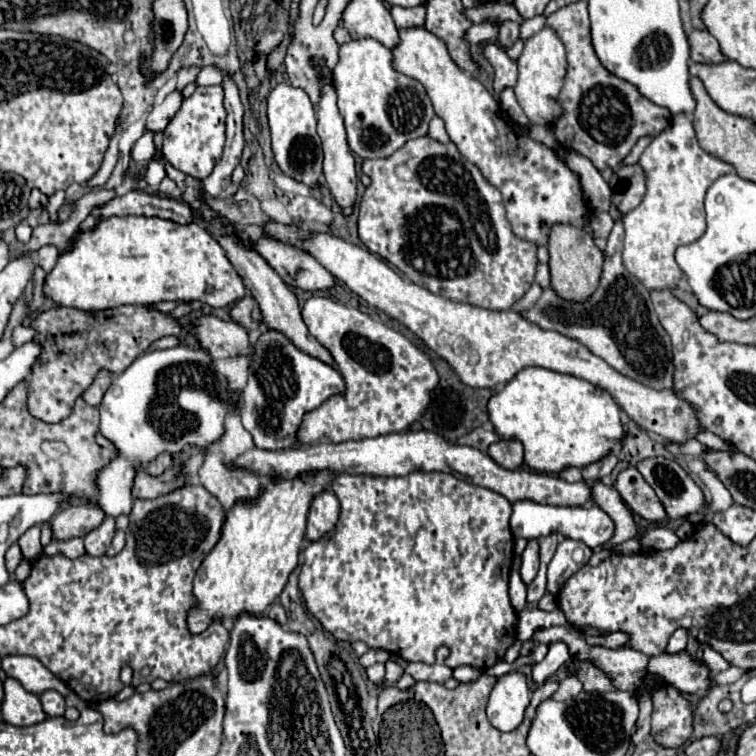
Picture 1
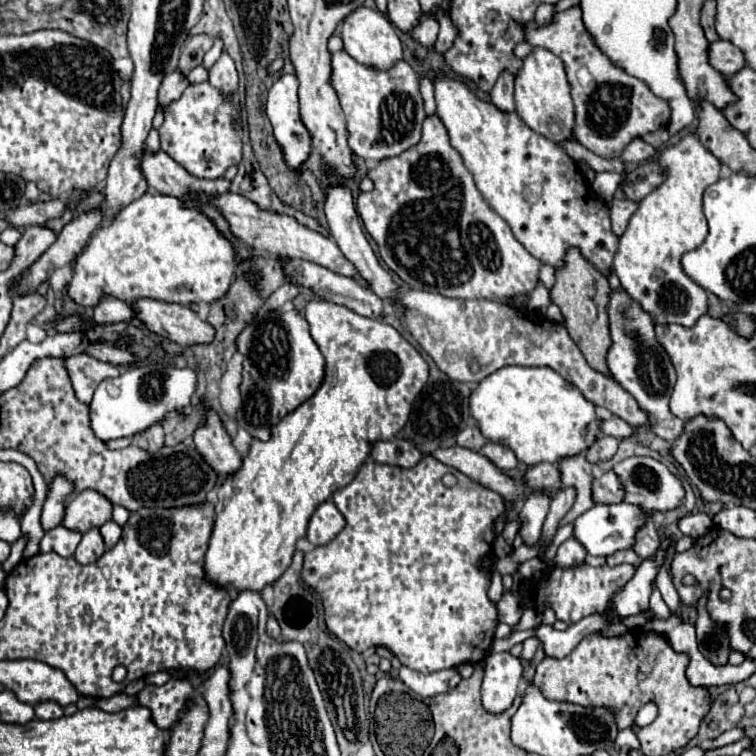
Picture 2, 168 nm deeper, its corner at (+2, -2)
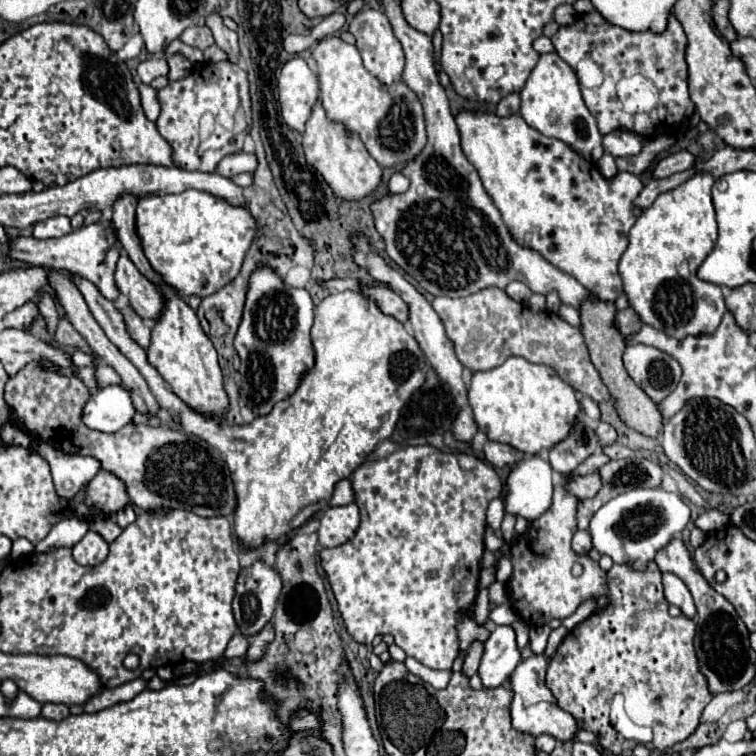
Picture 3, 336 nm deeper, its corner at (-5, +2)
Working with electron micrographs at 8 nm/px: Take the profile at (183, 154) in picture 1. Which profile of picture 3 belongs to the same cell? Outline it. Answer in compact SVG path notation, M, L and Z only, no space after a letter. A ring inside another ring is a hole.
M230 60L196 64L188 76L158 90L158 104L160 116L156 120L156 128L172 148L174 166L182 170L216 172L218 162L226 154L234 154L234 150L242 148L244 138L252 126L248 74ZM206 112L214 114L214 132L202 142L198 126L202 114Z

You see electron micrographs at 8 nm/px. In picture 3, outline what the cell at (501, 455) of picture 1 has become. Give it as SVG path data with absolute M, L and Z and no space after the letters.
M488 440L484 444L484 456L492 466L502 468L502 466L514 466L514 462L520 462L524 458L524 452L508 446L508 444Z

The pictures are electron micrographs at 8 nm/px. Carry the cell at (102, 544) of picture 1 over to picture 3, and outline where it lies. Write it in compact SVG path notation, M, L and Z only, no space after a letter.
M88 532L74 548L72 556L80 566L98 566L108 556L108 544L100 534Z

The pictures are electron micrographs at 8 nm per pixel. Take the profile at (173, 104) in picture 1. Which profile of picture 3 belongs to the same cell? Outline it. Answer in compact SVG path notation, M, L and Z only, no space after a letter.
M182 54L170 56L170 58L168 58L168 66L170 66L170 72L168 72L168 78L170 78L170 80L184 78L184 76L190 72L190 68L192 68L192 64L190 64Z

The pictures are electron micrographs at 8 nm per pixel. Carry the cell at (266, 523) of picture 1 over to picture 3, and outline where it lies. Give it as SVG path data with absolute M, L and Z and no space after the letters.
M78 274L72 276L72 282L78 286L94 320L100 324L108 340L144 376L148 388L156 396L158 406L166 410L168 414L174 414L184 432L204 438L210 446L222 452L232 472L232 482L234 482L234 490L238 498L238 504L234 510L234 528L236 528L234 534L238 542L244 544L246 548L260 548L264 542L286 538L292 530L302 526L306 518L324 510L326 502L330 500L330 494L334 492L334 484L342 478L348 478L366 460L366 456L374 450L376 444L390 438L390 434L394 432L396 420L400 416L400 410L404 408L408 398L422 386L426 378L424 352L420 350L416 338L404 328L404 324L398 322L394 316L384 314L368 294L346 290L346 292L330 294L316 306L316 316L314 316L314 326L312 326L312 346L316 352L316 362L310 370L302 374L298 390L290 398L278 402L270 410L270 414L256 416L250 424L230 426L222 420L216 420L212 416L204 416L192 410L172 390L168 390L158 370L148 364L146 350L130 338L124 316L114 306L114 302L106 300L90 280Z

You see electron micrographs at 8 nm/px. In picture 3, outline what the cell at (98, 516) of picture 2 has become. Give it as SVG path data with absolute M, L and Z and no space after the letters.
M100 470L86 488L86 504L96 506L104 514L114 514L130 502L126 484L112 472Z

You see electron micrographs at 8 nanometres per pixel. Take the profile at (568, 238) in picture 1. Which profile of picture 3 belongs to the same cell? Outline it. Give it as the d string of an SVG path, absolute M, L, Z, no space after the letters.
M596 298L596 300L586 302L586 306L580 308L580 314L582 314L582 334L584 334L586 346L590 350L592 364L600 372L602 382L608 388L620 420L628 428L632 428L632 430L648 436L648 438L656 438L660 434L660 428L662 428L664 420L662 420L662 414L660 414L658 406L652 402L652 398L640 386L636 386L636 382L628 376L628 372L622 364L622 354L624 354L626 344L622 340L622 334L612 326L616 306L612 302L602 302L602 300Z

